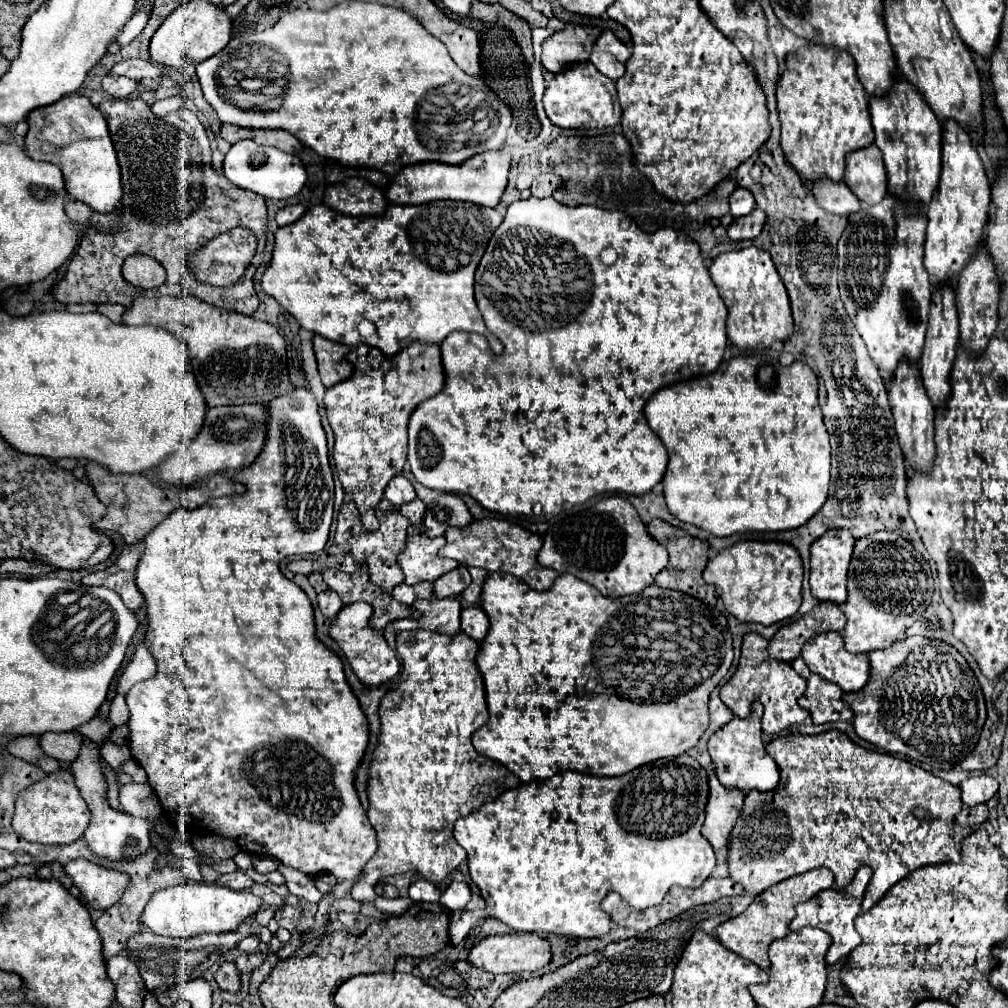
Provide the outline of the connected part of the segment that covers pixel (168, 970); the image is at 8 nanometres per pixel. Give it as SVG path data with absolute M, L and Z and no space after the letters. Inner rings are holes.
M255 918L245 920L245 924L241 924L241 928L237 928L237 932L225 932L225 934L205 934L205 936L197 936L197 938L169 938L169 936L157 936L149 930L135 934L133 938L129 938L127 942L127 952L129 958L133 962L137 962L137 968L147 984L149 990L159 988L161 984L183 984L189 980L195 980L197 976L203 976L217 960L219 956L223 956L227 950L235 948L245 936L257 936L261 942L269 942L271 940L271 932L267 926L261 926L255 922ZM177 950L187 952L189 956L177 956Z

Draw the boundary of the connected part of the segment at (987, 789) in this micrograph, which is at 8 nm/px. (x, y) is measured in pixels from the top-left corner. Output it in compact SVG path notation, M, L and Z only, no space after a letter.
M977 776L977 778L967 778L959 784L961 798L967 806L977 806L987 802L993 794L997 794L997 780L991 776Z

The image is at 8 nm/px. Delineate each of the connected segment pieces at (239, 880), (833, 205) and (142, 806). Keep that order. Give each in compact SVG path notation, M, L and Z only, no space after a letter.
M237 870L233 874L223 874L219 876L219 884L231 888L231 890L249 890L255 882L243 872L243 870Z
M819 180L813 186L813 194L817 198L817 204L833 214L839 216L851 216L861 210L861 202L857 196L845 186L843 182L831 182L831 180Z
M121 784L119 786L119 800L127 814L139 818L159 818L163 814L163 806L157 800L157 794L147 784Z

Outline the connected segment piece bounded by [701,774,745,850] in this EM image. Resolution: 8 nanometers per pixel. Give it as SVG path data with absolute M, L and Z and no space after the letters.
M709 774L709 800L701 832L715 850L727 848L731 828L735 826L743 806L743 798L745 794L739 788L725 788L715 774Z

